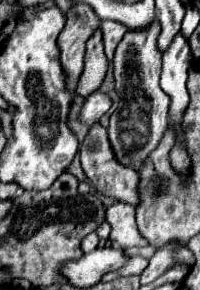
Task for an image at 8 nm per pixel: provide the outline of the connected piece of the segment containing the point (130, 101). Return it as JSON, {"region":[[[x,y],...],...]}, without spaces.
{"region":[[[155,21],[147,31],[127,31],[115,51],[115,89],[119,93],[117,111],[111,113],[109,119],[109,141],[117,161],[125,167],[133,167],[139,171],[149,157],[149,153],[161,141],[169,127],[169,97],[159,87],[161,75],[161,53],[157,49],[159,23]]]}

